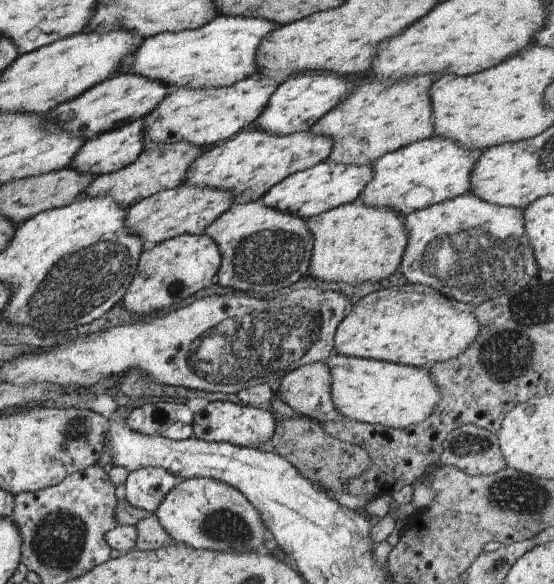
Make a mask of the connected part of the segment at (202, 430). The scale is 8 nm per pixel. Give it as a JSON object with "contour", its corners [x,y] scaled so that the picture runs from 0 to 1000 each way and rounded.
{"contour":[[[415,687],[375,688],[368,699],[348,707],[348,712],[347,748],[374,757],[413,759],[439,767],[464,767],[491,748],[500,716],[487,704]]]}

